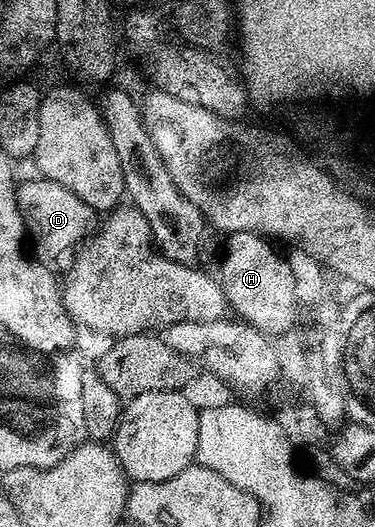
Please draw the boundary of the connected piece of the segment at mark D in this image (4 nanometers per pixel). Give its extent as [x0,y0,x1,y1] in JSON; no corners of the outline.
[16,177,96,273]

